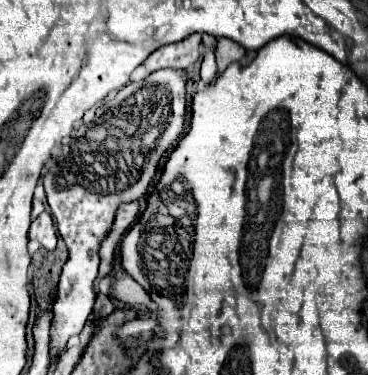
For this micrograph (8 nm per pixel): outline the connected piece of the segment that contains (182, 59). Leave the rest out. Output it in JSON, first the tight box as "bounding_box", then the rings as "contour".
{"bounding_box":[143,34,201,74],"contour":[[[193,34],[193,36],[187,36],[181,42],[175,42],[175,44],[169,44],[169,46],[161,46],[159,50],[155,50],[143,62],[143,66],[147,68],[147,74],[151,74],[155,70],[163,70],[163,68],[187,70],[199,58],[199,44],[201,44],[201,36]]]}

